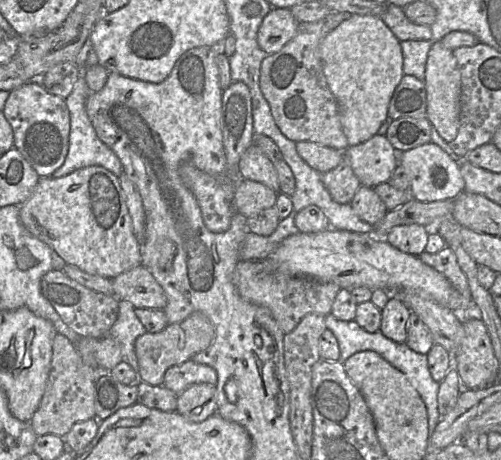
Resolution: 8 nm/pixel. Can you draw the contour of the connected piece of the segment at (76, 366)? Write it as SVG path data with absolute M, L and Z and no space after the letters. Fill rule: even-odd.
M57 333L52 343L51 369L45 392L29 421L35 434L64 437L74 424L95 418L95 387L100 372L103 371L85 365L73 343Z

